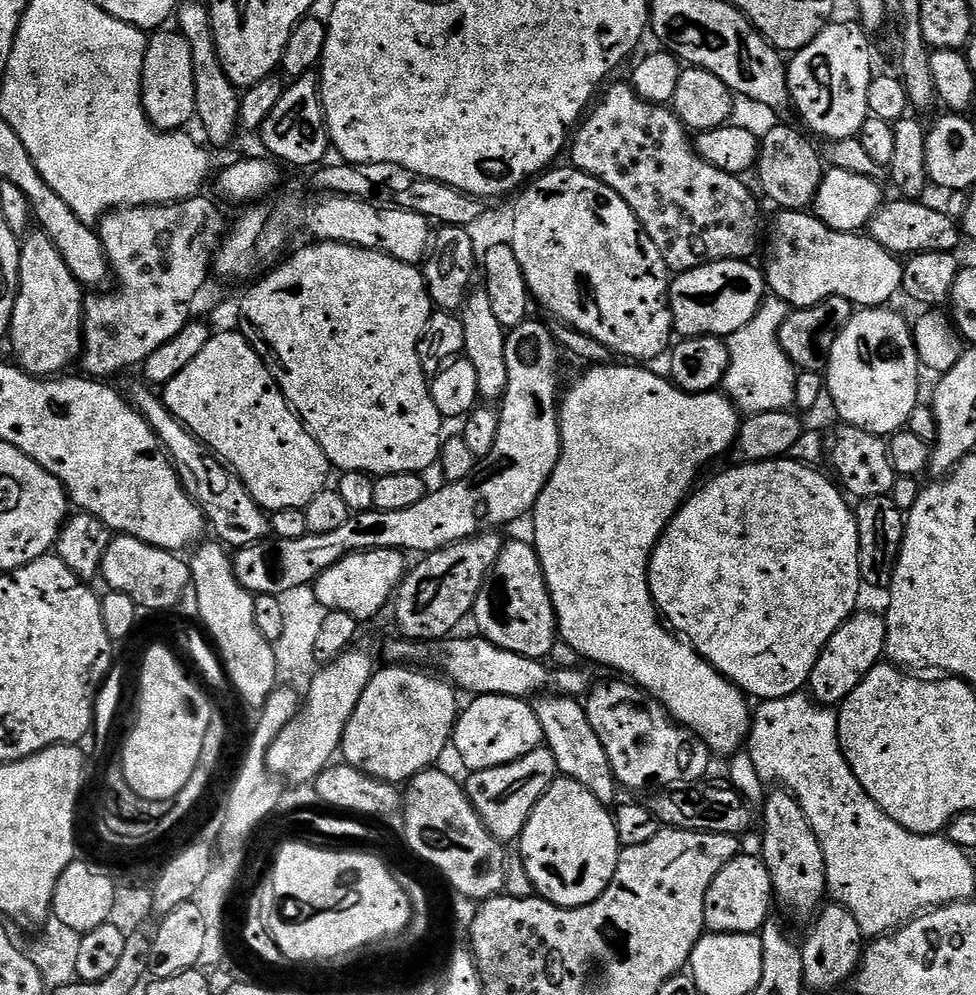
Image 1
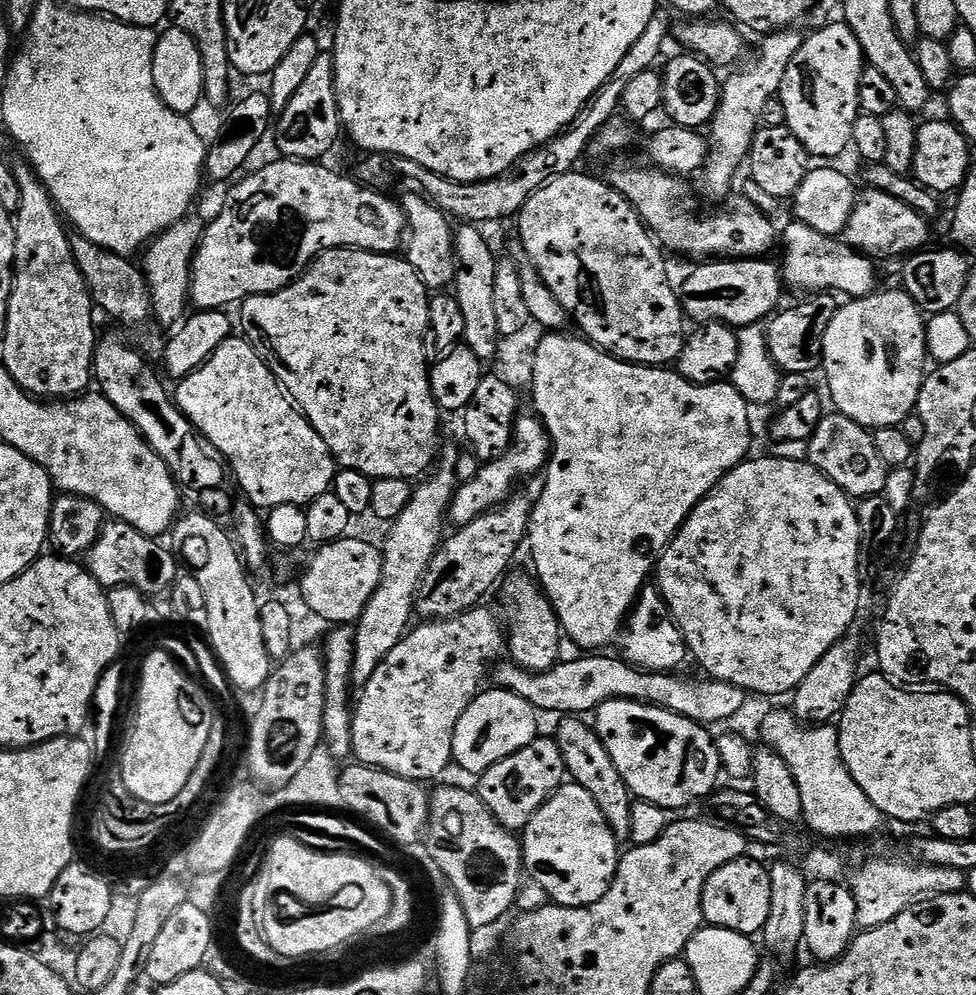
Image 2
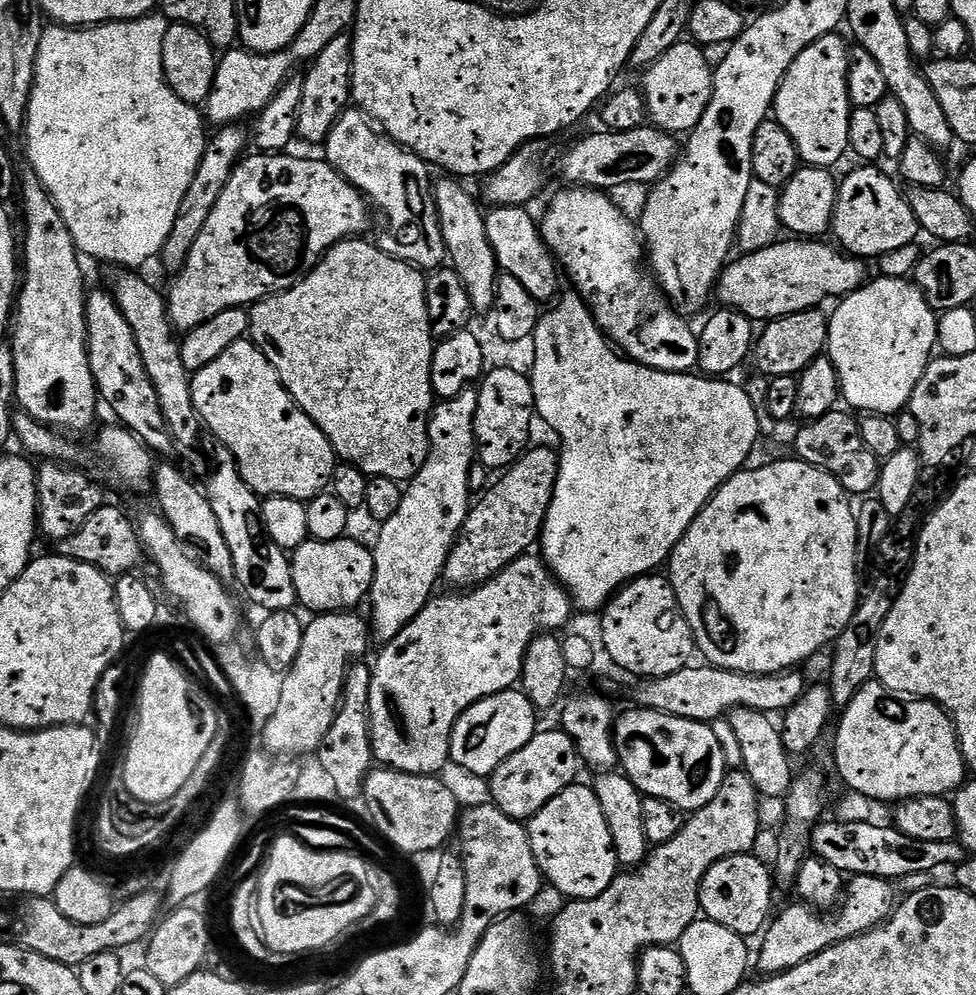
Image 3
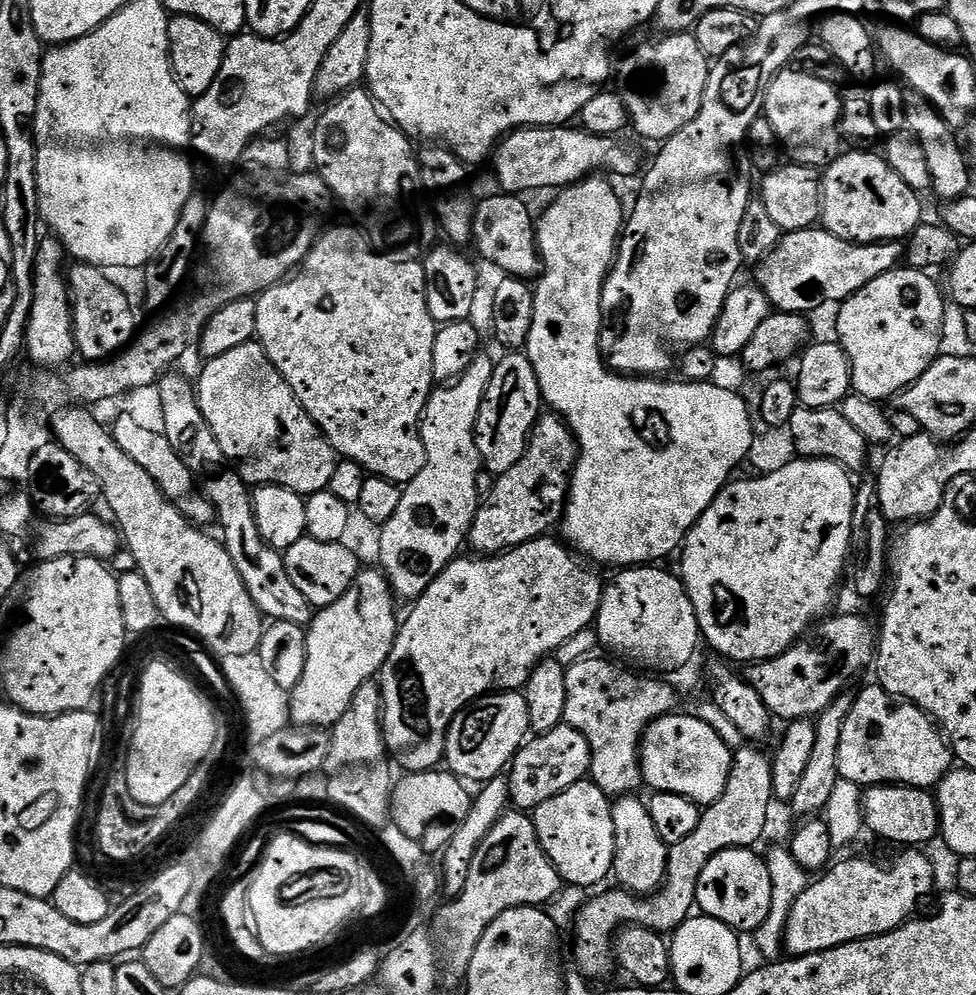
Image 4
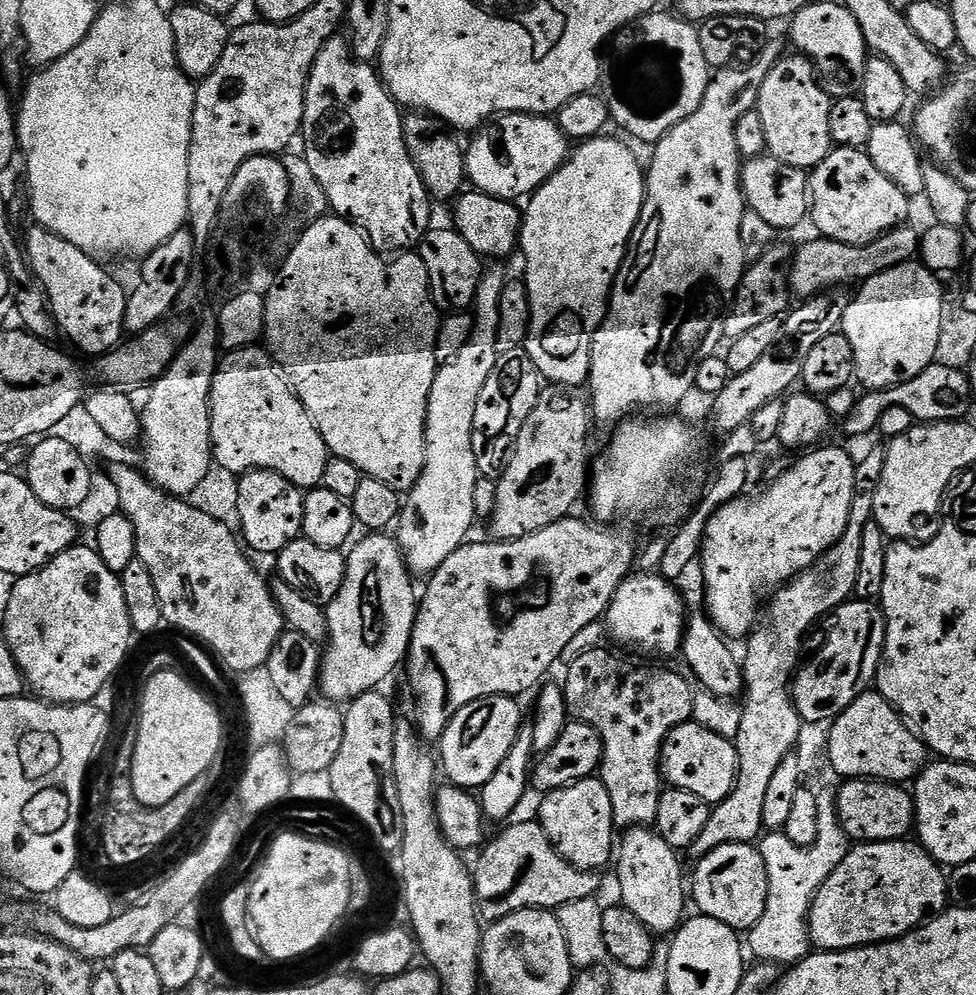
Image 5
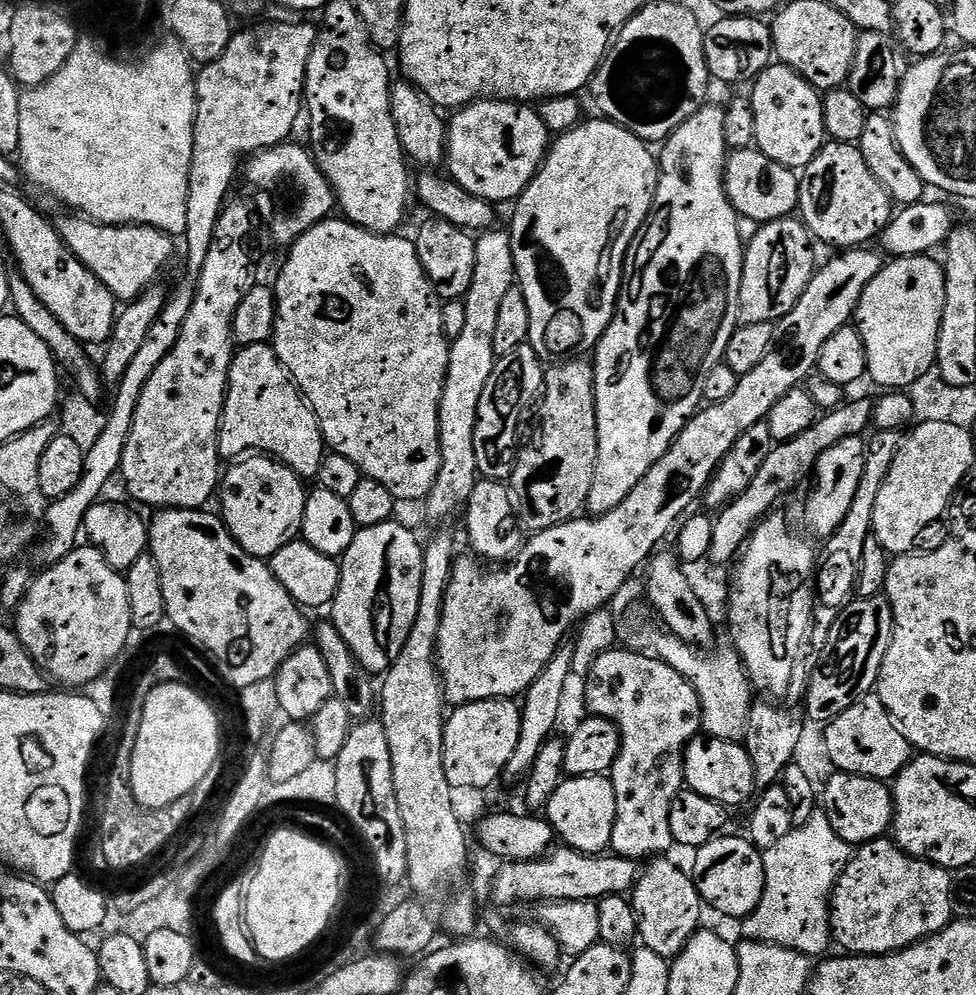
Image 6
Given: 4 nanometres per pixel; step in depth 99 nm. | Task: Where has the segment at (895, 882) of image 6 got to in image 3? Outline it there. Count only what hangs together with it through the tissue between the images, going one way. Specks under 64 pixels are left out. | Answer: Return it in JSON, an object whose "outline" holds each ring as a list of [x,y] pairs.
{"outline":[[[852,876],[842,903],[831,914],[809,908],[803,902],[795,902],[796,904],[782,909],[781,912],[779,909],[762,933],[762,939],[759,941],[760,957],[757,960],[755,957],[755,967],[757,964],[764,976],[776,976],[814,958],[819,952],[838,942],[860,936],[871,928],[880,927],[891,917],[898,904],[898,895],[896,896],[892,888],[895,887],[889,881],[877,876]]]}

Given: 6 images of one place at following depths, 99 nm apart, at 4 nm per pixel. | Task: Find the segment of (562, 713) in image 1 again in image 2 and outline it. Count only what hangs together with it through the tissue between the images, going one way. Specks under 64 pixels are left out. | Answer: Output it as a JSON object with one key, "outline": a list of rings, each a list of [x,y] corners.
{"outline":[[[564,718],[561,720],[564,721],[557,726],[554,739],[562,750],[567,775],[575,784],[582,786],[582,790],[587,790],[590,798],[594,798],[594,802],[598,802],[598,810],[602,810],[617,841],[627,841],[630,834],[630,806],[634,797],[629,792],[622,774],[618,774],[618,766],[610,762],[610,754],[606,754],[606,746],[602,746],[602,742],[589,725],[587,728],[583,724],[583,719]]]}

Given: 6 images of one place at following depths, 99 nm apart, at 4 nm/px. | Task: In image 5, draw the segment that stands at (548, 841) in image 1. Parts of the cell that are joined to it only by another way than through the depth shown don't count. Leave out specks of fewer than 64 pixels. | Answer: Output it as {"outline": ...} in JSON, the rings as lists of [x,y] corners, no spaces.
{"outline":[[[599,778],[575,780],[565,788],[555,788],[543,799],[538,823],[543,826],[544,833],[550,838],[558,854],[562,854],[562,858],[566,858],[568,864],[584,872],[596,872],[607,864],[609,867],[614,856],[614,825],[610,810],[610,794],[606,794],[603,782]]]}

